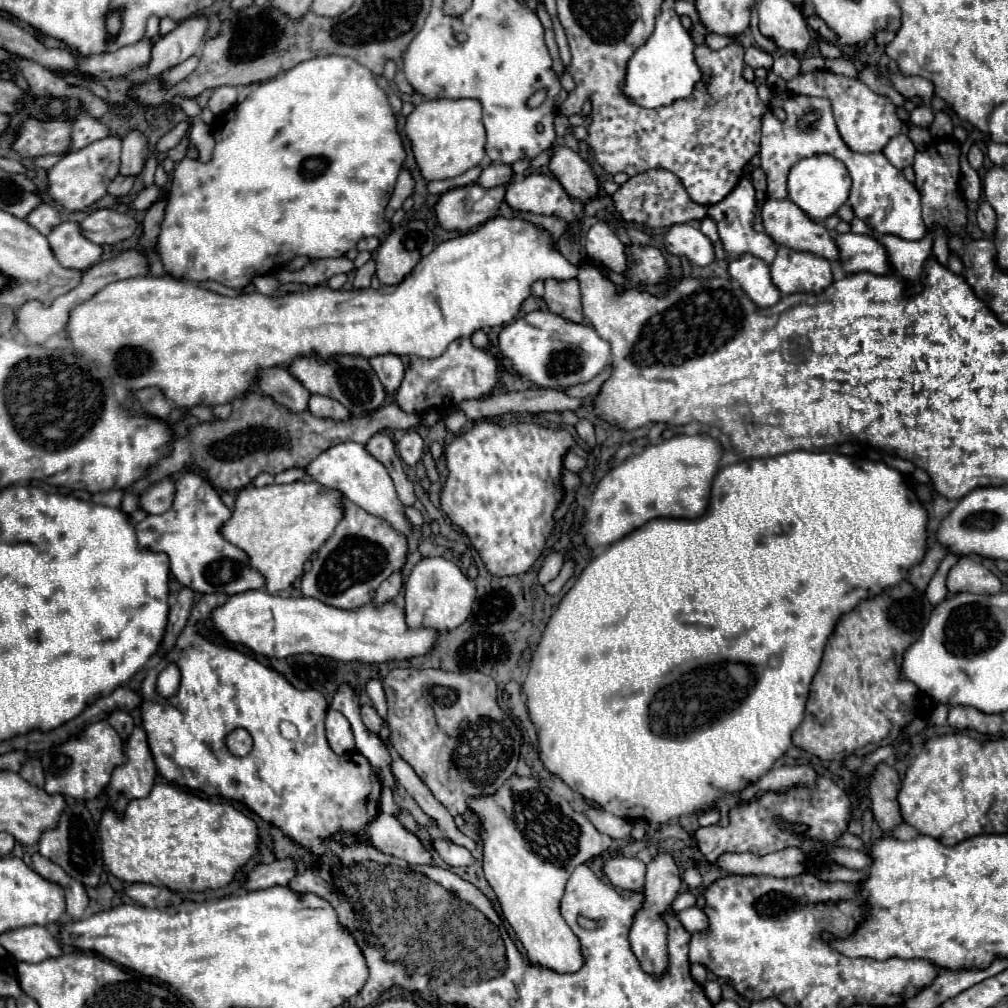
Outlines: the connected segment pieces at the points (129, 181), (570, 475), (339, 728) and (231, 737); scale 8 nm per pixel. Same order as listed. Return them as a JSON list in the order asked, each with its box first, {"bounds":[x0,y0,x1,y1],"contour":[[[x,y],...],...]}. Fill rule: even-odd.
[{"bounds":[109,176,133,196],"contour":[[[117,176],[111,184],[109,184],[109,194],[113,196],[125,196],[133,186],[133,178],[125,178],[125,176]]]},{"bounds":[562,469,580,492],"contour":[[[564,469],[562,473],[562,486],[565,490],[575,492],[580,485],[580,479],[577,474]]]},{"bounds":[325,710,355,754],"contour":[[[337,710],[327,712],[325,730],[327,730],[329,746],[335,754],[345,754],[345,752],[351,752],[355,748],[351,726],[349,726],[347,718],[341,712],[337,712]]]},{"bounds":[225,728,253,756],"contour":[[[243,728],[231,730],[227,734],[227,738],[225,738],[225,744],[227,744],[227,748],[229,748],[229,752],[233,756],[247,756],[251,752],[251,748],[253,748],[253,740],[251,740],[249,732],[243,730]]]}]

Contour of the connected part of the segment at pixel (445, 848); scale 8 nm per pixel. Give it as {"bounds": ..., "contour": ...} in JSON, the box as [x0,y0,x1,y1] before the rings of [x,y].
{"bounds":[433,838,477,866],"contour":[[[435,838],[433,848],[439,854],[439,858],[449,866],[471,866],[471,864],[477,862],[467,848],[457,846],[457,844],[453,844],[451,840],[445,840],[445,838]]]}

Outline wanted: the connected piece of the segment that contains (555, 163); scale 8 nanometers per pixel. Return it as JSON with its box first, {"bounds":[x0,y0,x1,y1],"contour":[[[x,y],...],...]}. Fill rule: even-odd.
{"bounds":[549,146,601,200],"contour":[[[555,146],[555,156],[549,162],[549,170],[573,198],[593,200],[599,196],[601,188],[597,174],[577,152],[565,146]]]}

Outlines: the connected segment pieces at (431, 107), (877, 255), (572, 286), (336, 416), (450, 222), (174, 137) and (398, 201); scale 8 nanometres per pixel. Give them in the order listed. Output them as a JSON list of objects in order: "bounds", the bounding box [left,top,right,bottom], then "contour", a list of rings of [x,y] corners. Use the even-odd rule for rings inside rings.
[{"bounds":[407,98,485,180],"contour":[[[473,98],[423,100],[407,116],[407,138],[413,144],[415,160],[425,180],[445,180],[479,166],[485,160],[485,128],[481,120],[481,102]]]},{"bounds":[837,234,891,274],"contour":[[[837,234],[837,246],[841,252],[841,268],[847,274],[855,272],[873,272],[889,274],[891,264],[887,258],[885,246],[871,234]]]},{"bounds":[543,280,581,324],"contour":[[[545,280],[545,294],[543,300],[553,314],[567,318],[569,322],[581,324],[581,300],[579,300],[579,282],[577,280]]]},{"bounds":[309,394,351,420],"contour":[[[313,394],[311,400],[309,400],[309,412],[317,418],[331,418],[331,420],[347,420],[351,414],[349,410],[335,402],[333,398],[327,398],[327,396],[319,396],[319,394]]]},{"bounds":[435,184,505,232],"contour":[[[469,184],[465,188],[453,188],[441,196],[435,206],[437,220],[445,230],[469,232],[489,218],[493,218],[503,202],[505,188],[483,188]]]},{"bounds":[155,120,189,152],"contour":[[[183,120],[183,122],[179,122],[173,130],[169,130],[159,142],[157,142],[157,148],[155,148],[155,152],[167,152],[167,150],[171,150],[171,148],[175,148],[177,144],[179,144],[179,140],[187,134],[187,130],[189,130],[189,122],[187,120]]]},{"bounds":[385,170,415,220],"contour":[[[401,170],[399,180],[395,184],[395,190],[393,190],[393,196],[391,196],[391,200],[389,200],[387,208],[385,208],[385,218],[387,220],[403,206],[405,198],[409,198],[413,194],[413,188],[415,188],[415,180],[413,180],[411,172],[409,170]]]}]

